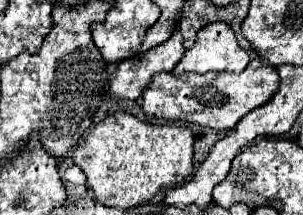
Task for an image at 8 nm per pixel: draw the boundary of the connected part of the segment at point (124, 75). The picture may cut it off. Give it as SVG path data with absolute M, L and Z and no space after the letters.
M173 32L165 44L119 62L117 70L109 76L107 94L121 100L137 100L151 78L159 72L171 72L183 54L183 38L179 32Z

